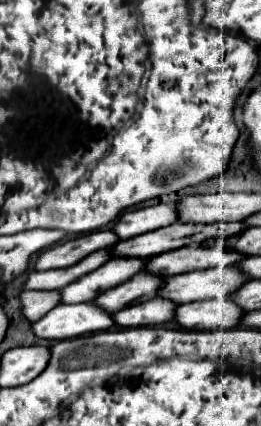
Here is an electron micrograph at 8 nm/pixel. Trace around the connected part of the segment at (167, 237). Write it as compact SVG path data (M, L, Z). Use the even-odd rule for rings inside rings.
M174 223L128 241L118 241L110 247L112 257L140 257L148 259L156 253L166 253L186 245L202 245L212 237L232 237L244 231L244 223L212 223L212 225L190 225Z

